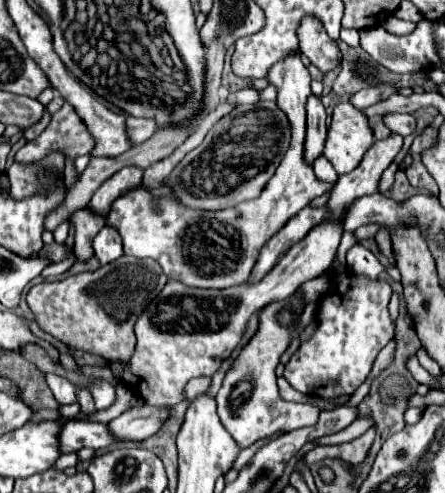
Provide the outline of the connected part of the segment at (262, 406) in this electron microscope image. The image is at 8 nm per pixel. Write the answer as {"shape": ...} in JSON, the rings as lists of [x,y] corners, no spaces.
{"shape":[[[299,291],[295,295],[291,295],[291,299],[287,299],[287,303],[273,303],[273,307],[265,307],[259,313],[259,331],[243,347],[241,355],[227,371],[223,385],[215,397],[219,419],[221,419],[223,427],[231,433],[231,437],[235,439],[239,449],[245,449],[261,439],[267,439],[267,437],[275,435],[277,431],[293,431],[293,429],[315,425],[315,419],[319,417],[317,407],[285,401],[285,399],[281,399],[281,395],[277,391],[275,367],[279,365],[279,357],[287,349],[289,335],[293,331],[293,327],[281,327],[275,317],[279,313],[279,309],[285,305],[295,307],[295,311],[297,311],[295,321],[297,321],[301,315],[301,305],[303,305]]]}

